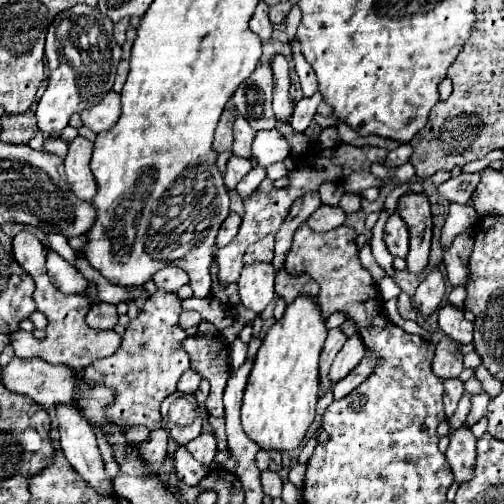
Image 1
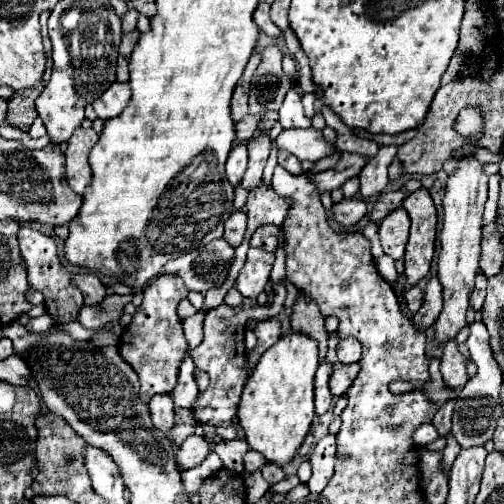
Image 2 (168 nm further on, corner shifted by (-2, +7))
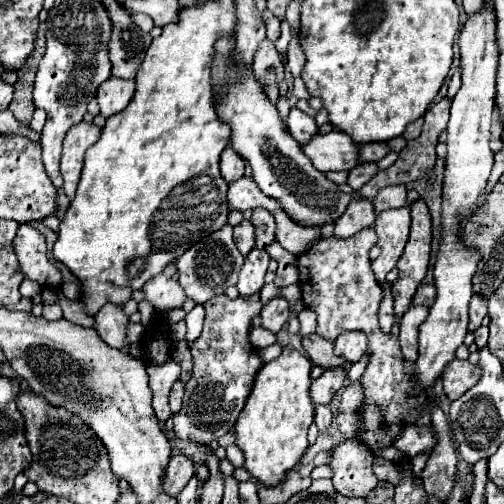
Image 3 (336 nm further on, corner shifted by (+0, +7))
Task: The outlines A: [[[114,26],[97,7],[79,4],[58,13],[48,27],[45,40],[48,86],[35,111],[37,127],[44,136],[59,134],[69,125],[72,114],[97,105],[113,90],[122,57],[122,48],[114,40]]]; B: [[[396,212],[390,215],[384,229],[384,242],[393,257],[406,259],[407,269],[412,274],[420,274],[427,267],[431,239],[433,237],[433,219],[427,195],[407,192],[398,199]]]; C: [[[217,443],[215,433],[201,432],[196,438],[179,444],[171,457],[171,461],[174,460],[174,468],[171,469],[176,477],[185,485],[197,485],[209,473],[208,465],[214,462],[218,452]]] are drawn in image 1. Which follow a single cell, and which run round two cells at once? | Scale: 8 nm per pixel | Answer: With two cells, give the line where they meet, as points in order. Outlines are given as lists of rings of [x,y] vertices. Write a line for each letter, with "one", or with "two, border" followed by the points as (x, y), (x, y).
A: one
B: two, border (395, 213), (403, 220), (408, 232), (409, 245), (405, 258)
C: two, border (185, 443), (185, 448), (199, 462), (207, 466)

